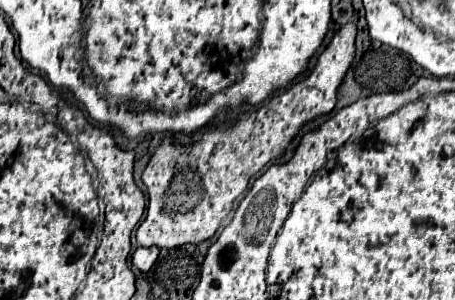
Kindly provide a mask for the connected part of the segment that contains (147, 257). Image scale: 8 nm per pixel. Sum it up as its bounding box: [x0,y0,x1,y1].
[132,247,160,273]

